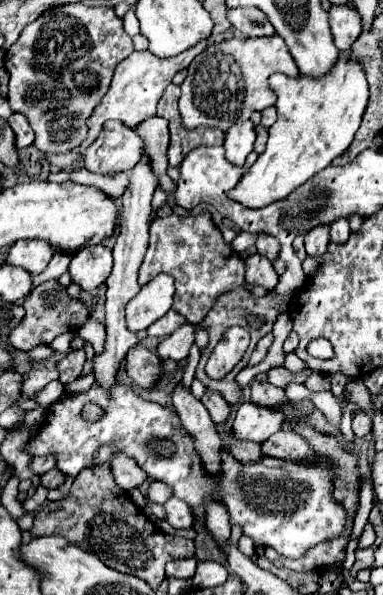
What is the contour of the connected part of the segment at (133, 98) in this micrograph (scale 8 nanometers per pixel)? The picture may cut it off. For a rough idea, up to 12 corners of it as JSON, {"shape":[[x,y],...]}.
{"shape":[[209,40],[179,56],[133,52],[87,120],[81,148],[107,120],[129,128],[155,116],[159,96]]}

